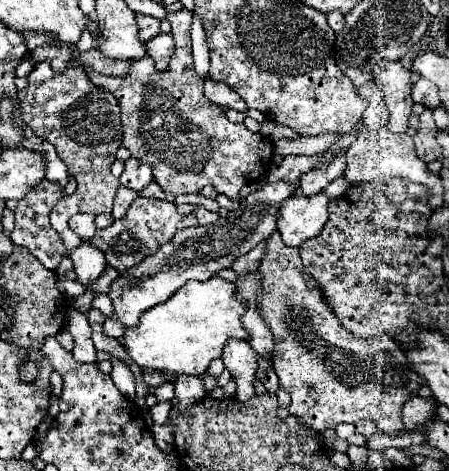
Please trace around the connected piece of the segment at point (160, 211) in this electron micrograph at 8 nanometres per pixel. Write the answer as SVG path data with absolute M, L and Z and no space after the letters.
M139 195L127 215L123 219L117 219L111 227L107 229L99 229L95 239L91 241L97 249L101 249L105 253L105 259L111 267L115 267L119 271L119 275L123 275L127 269L135 267L137 263L141 263L141 259L151 257L153 253L159 251L161 245L169 243L177 231L187 229L187 227L197 227L197 217L195 215L181 215L177 213L177 207L169 201L161 201L161 199L147 199L143 195Z

